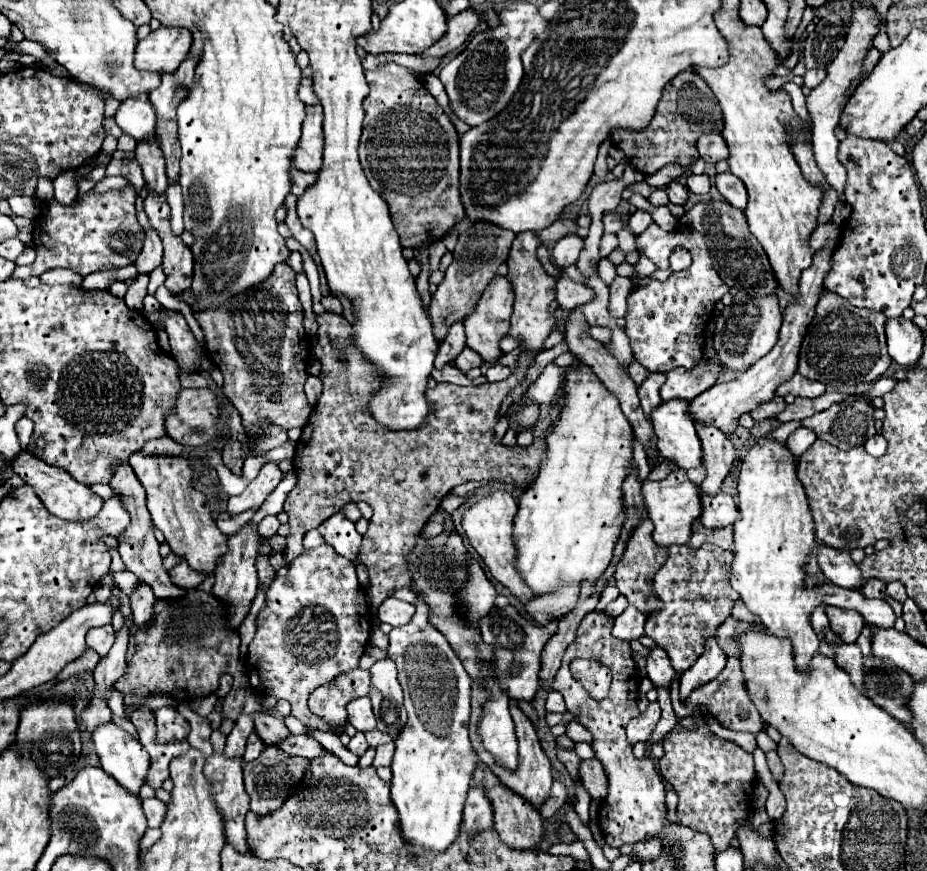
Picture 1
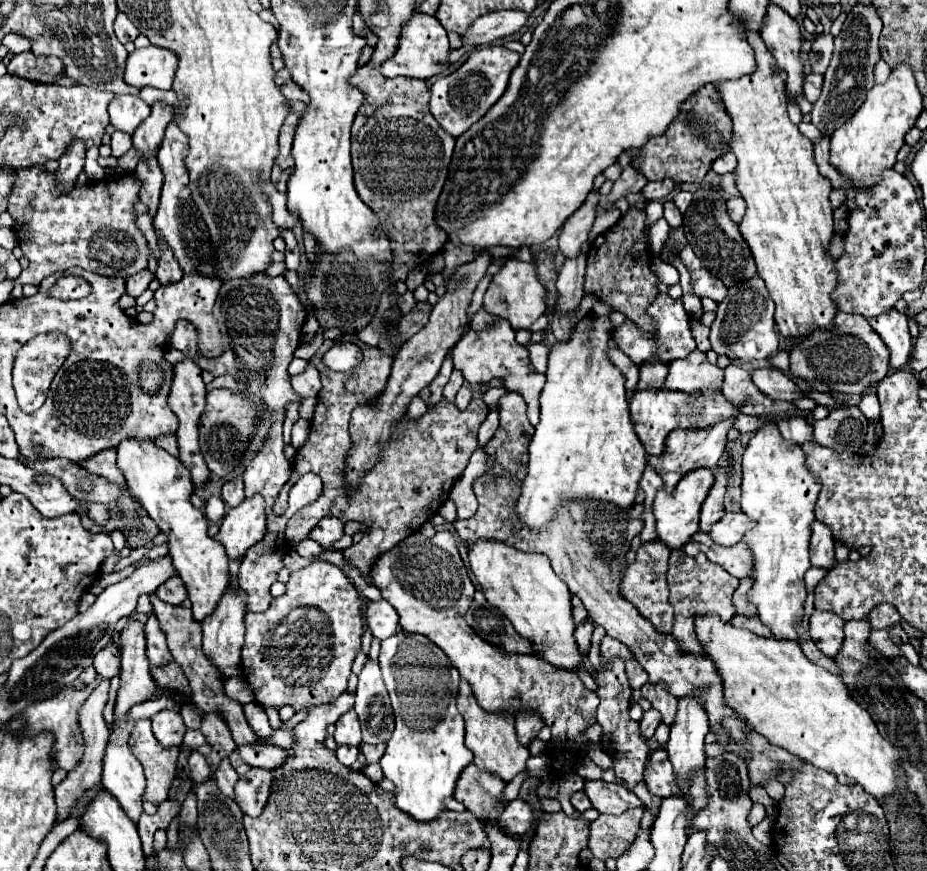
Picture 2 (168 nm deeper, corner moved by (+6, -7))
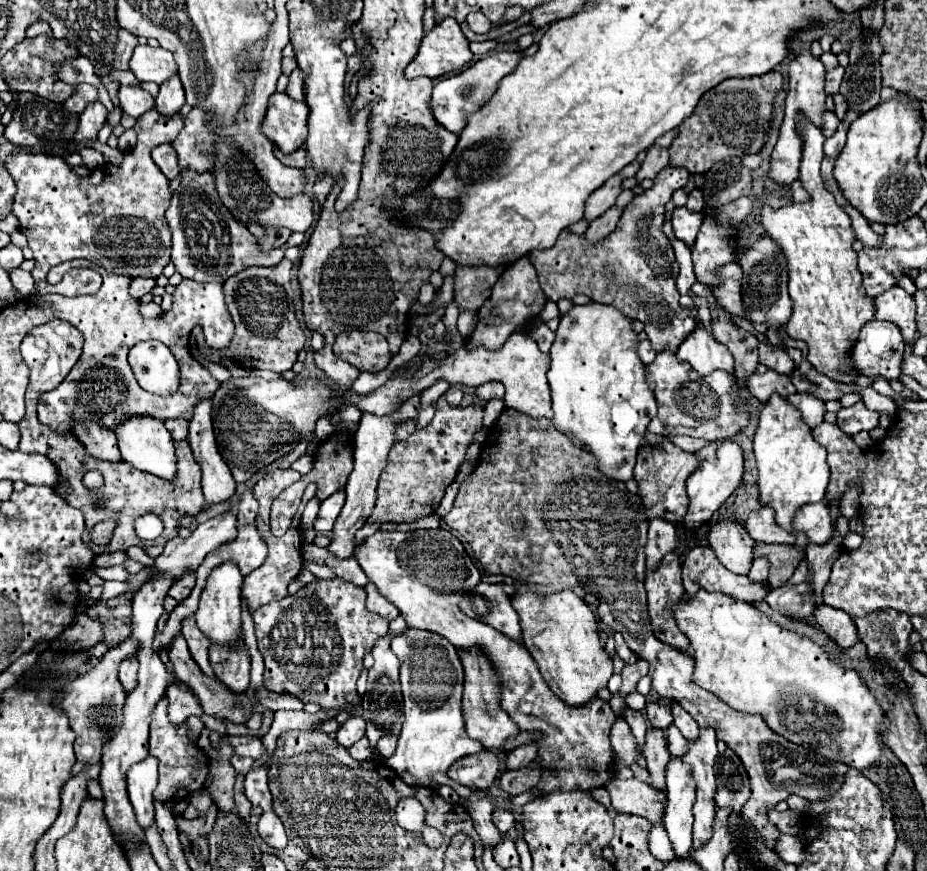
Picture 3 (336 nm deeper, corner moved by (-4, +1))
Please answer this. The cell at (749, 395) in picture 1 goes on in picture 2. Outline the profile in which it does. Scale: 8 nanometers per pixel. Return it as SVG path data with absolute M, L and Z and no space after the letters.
M720 421L718 425L714 425L708 431L684 431L684 429L676 429L666 437L664 443L664 451L662 455L654 457L650 455L648 465L664 479L664 491L672 493L676 483L688 473L688 471L696 471L702 467L716 467L724 447L726 447L726 433L732 427L732 421Z

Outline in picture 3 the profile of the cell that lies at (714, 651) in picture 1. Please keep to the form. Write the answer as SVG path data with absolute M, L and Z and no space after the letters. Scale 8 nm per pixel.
M700 727L700 735L694 741L688 741L688 751L682 755L682 761L692 767L692 779L696 781L696 801L694 801L694 845L692 853L696 847L700 847L706 839L710 839L712 833L712 823L714 823L714 793L716 793L716 779L714 779L714 761L718 757L716 749L716 731L712 727Z

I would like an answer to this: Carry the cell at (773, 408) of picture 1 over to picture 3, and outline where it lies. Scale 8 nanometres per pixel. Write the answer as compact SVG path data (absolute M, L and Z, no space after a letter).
M764 371L764 373L752 373L752 375L748 375L746 387L748 387L748 391L760 403L766 403L772 393L778 393L782 399L786 399L786 397L796 393L790 377L776 375L774 371Z

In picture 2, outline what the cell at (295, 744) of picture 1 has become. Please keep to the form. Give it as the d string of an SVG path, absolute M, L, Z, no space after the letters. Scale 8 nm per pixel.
M262 743L244 745L238 747L238 753L244 759L244 763L248 763L250 767L276 769L280 763L284 763L284 749L274 745L262 745Z

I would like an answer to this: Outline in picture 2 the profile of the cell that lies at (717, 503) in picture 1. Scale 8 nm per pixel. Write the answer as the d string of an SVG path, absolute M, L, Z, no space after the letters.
M726 513L718 523L712 525L712 531L710 531L710 537L724 545L724 547L730 547L730 545L736 545L738 541L742 541L744 533L750 531L756 523L752 519L748 519L744 513Z

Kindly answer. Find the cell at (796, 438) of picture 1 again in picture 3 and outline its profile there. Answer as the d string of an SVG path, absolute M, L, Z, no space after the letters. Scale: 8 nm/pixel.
M796 393L796 395L790 395L788 401L800 411L802 415L802 421L814 429L818 427L822 421L824 421L824 413L826 413L826 407L824 407L824 401L820 401L818 397L814 395L806 395L806 393Z

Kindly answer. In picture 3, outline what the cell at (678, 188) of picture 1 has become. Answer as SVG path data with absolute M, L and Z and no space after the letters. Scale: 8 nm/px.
M676 207L672 213L672 227L674 227L674 235L678 239L682 239L686 245L694 245L696 233L702 225L702 215L694 213L686 207Z

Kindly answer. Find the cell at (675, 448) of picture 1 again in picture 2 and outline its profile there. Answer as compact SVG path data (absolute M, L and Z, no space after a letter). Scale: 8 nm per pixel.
M648 389L648 391L634 391L632 401L630 401L630 415L632 421L636 425L636 433L646 449L648 455L660 455L660 451L664 449L666 435L674 429L710 429L712 425L724 421L724 419L734 419L734 429L738 429L740 433L752 433L756 429L760 429L760 425L764 423L758 417L750 417L740 413L722 393L714 393L712 397L704 397L700 395L700 391L688 395L682 391L668 391L668 389Z

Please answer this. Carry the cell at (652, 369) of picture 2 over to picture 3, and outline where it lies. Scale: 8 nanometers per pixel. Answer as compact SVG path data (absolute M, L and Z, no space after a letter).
M684 167L662 169L654 179L652 189L634 195L616 229L598 245L584 245L578 235L562 231L550 249L532 251L530 261L538 271L544 295L550 301L588 295L592 301L614 305L626 317L644 323L644 333L656 353L664 349L676 353L682 341L696 329L696 321L690 317L690 311L682 309L678 303L680 293L674 283L678 263L662 225L666 221L664 205L676 189L686 187L688 177L690 173Z

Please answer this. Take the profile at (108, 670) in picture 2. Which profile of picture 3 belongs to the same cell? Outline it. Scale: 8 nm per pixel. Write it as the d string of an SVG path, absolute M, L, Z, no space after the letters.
M134 657L130 659L124 659L120 663L120 669L118 669L118 675L120 675L120 683L124 685L124 689L134 689L136 685L136 671L138 671L138 661Z

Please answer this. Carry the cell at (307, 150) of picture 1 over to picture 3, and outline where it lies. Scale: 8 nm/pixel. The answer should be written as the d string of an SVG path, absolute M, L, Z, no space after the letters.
M274 93L262 131L278 145L282 153L294 153L306 141L308 107L304 101L294 101L286 93Z

